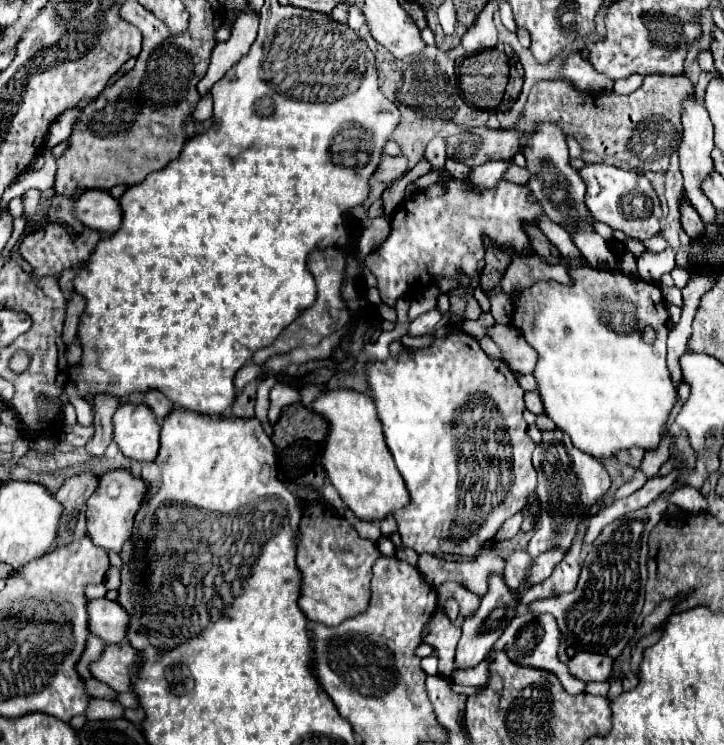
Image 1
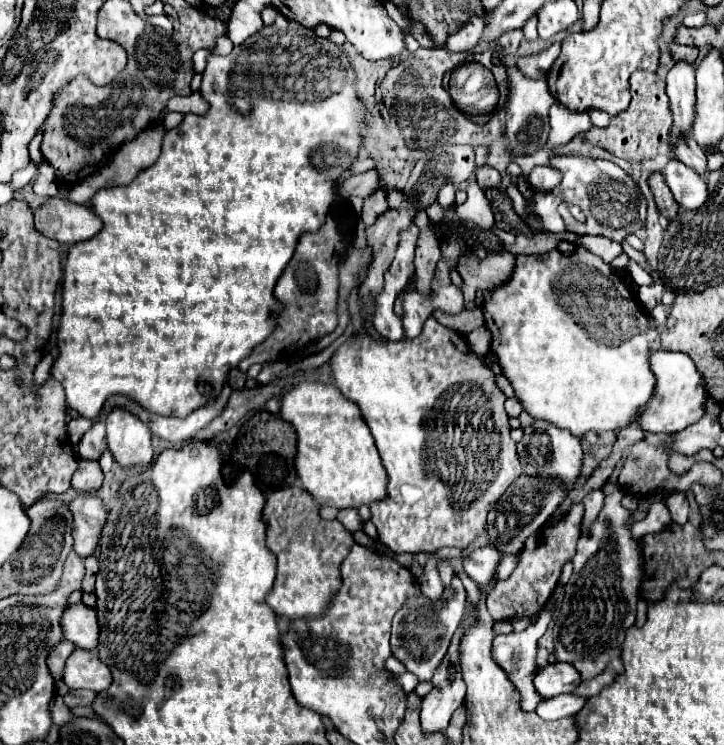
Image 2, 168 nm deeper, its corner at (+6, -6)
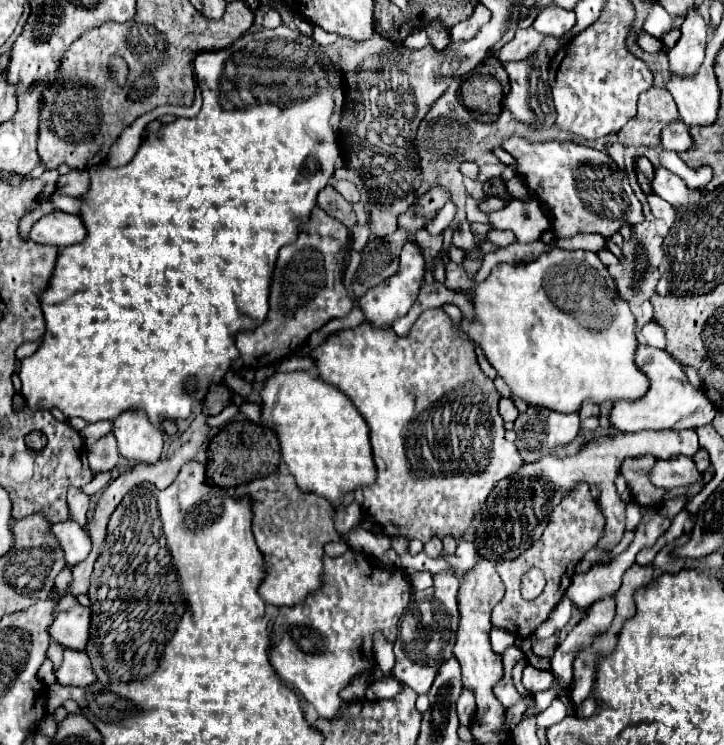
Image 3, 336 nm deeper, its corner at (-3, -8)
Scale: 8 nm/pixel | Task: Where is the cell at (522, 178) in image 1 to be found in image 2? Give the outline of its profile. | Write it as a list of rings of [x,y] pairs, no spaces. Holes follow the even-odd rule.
[[[491,166],[477,168],[475,176],[477,176],[477,184],[483,190],[487,190],[487,188],[499,188],[499,184],[501,184],[501,174],[495,168],[491,168]]]

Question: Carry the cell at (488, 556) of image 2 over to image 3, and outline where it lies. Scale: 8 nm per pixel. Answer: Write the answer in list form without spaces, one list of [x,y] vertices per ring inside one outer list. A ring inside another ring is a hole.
[[[460,540],[458,546],[456,546],[456,552],[454,556],[448,556],[442,552],[442,556],[450,562],[450,564],[456,564],[458,562],[458,576],[462,576],[466,570],[470,570],[478,560],[480,556],[476,554],[476,546],[472,542],[466,542],[466,540]]]

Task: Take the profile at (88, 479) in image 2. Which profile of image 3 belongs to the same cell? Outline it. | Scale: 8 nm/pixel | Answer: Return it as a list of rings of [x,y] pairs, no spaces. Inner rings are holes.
[[[70,488],[70,492],[68,492],[68,512],[70,512],[70,518],[74,522],[78,522],[80,526],[86,524],[88,504],[90,504],[90,498],[86,494],[82,494],[80,488]]]

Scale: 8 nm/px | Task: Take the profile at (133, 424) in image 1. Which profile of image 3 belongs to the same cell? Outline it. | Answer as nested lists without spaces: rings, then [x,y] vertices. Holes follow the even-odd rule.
[[[126,410],[118,418],[114,418],[114,436],[118,442],[120,454],[130,460],[130,462],[144,462],[144,464],[154,464],[160,460],[162,452],[162,432],[158,426],[154,426],[144,410]]]

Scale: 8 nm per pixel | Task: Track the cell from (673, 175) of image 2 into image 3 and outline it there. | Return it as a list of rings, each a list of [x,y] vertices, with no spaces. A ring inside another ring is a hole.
[[[664,168],[654,170],[654,180],[650,182],[650,186],[656,196],[660,196],[662,200],[666,200],[672,206],[676,206],[676,204],[690,206],[702,198],[700,190],[686,188],[686,184],[682,184],[682,180],[678,176],[674,176],[672,172],[666,172]]]

